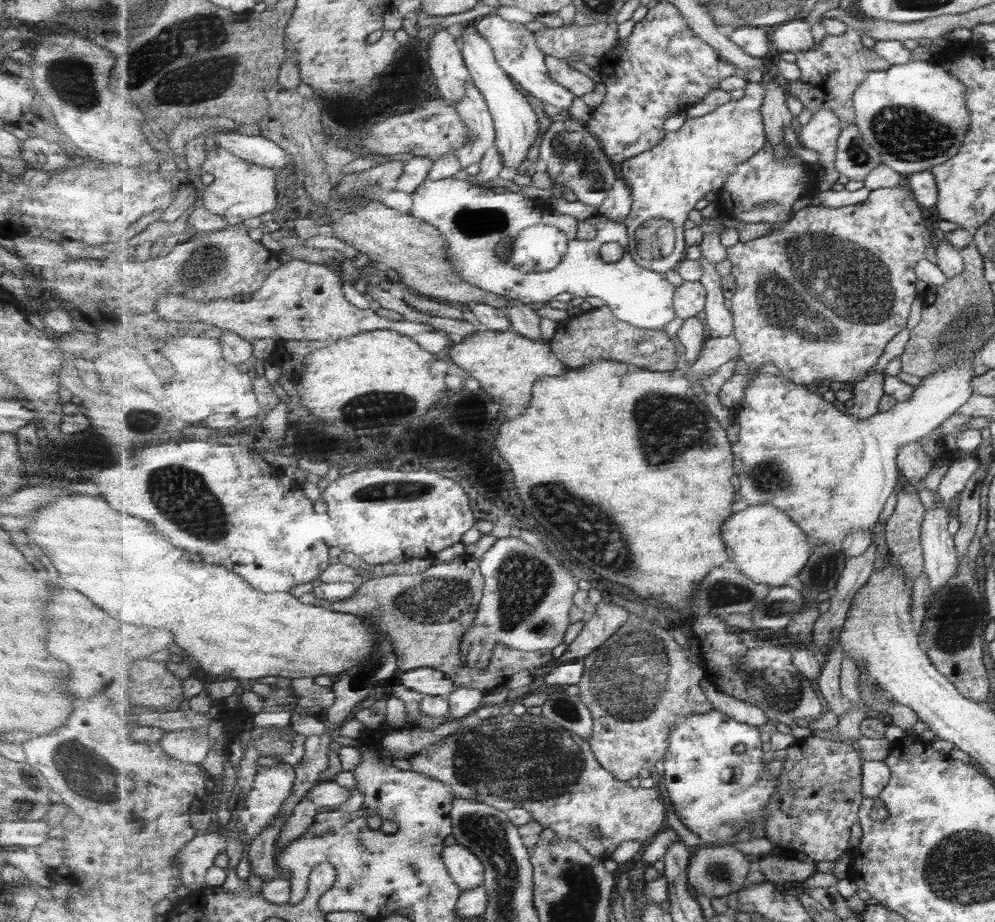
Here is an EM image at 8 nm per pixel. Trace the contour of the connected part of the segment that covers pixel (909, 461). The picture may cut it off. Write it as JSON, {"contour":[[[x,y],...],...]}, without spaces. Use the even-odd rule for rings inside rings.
{"contour":[[[919,442],[909,444],[899,450],[898,466],[902,476],[907,480],[925,479],[933,470],[936,459],[923,450]]]}

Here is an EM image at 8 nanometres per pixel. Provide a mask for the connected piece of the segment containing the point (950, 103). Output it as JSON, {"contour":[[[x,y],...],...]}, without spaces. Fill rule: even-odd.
{"contour":[[[936,61],[909,62],[893,65],[887,71],[871,72],[863,84],[859,85],[859,90],[855,91],[854,102],[857,112],[855,123],[861,130],[865,142],[879,151],[883,163],[906,177],[930,171],[931,167],[953,159],[962,150],[971,126],[966,84]]]}

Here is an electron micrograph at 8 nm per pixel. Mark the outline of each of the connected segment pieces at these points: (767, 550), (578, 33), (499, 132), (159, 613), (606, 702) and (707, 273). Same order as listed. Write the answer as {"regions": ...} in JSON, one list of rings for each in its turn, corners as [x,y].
{"regions":[[[[771,504],[749,505],[745,510],[736,512],[723,525],[723,541],[729,548],[731,561],[749,580],[757,584],[773,587],[785,586],[789,578],[799,576],[808,566],[813,548],[805,530],[781,508]]],[[[616,21],[585,26],[570,24],[557,28],[544,26],[535,34],[539,48],[545,54],[563,61],[581,56],[602,57],[620,41]]],[[[465,28],[463,38],[460,40],[465,65],[469,68],[472,81],[481,90],[493,113],[496,128],[496,146],[503,159],[503,166],[515,169],[525,160],[529,148],[533,146],[539,134],[539,120],[531,106],[530,100],[521,94],[517,84],[503,71],[494,54],[494,48],[489,40],[477,28]]],[[[69,494],[67,496],[59,496],[51,502],[47,502],[43,508],[39,508],[37,512],[29,514],[29,518],[25,518],[25,526],[23,532],[29,536],[29,540],[33,540],[31,544],[39,548],[41,554],[45,554],[51,564],[55,566],[57,574],[61,576],[61,580],[71,586],[73,590],[77,590],[79,594],[83,594],[85,598],[89,598],[95,606],[99,606],[103,612],[107,612],[111,618],[119,618],[119,620],[129,620],[137,626],[149,626],[149,628],[167,628],[173,632],[173,642],[177,646],[184,649],[190,656],[197,658],[197,662],[201,664],[201,668],[213,676],[227,676],[228,679],[257,680],[257,678],[269,676],[281,676],[289,679],[301,679],[305,677],[315,678],[315,676],[335,676],[335,674],[344,674],[359,663],[363,663],[365,659],[371,658],[375,652],[375,645],[379,643],[379,636],[373,632],[371,626],[367,626],[367,622],[359,615],[347,614],[343,612],[335,612],[330,608],[324,608],[319,604],[314,604],[310,599],[295,598],[289,592],[261,592],[256,589],[250,581],[243,580],[239,573],[231,571],[231,569],[219,566],[218,564],[207,564],[207,562],[193,562],[191,553],[173,546],[169,540],[165,540],[165,536],[147,520],[139,520],[135,516],[119,514],[115,510],[111,510],[102,498],[95,496],[79,496],[79,494]]],[[[633,613],[617,633],[583,660],[584,677],[578,687],[595,718],[591,748],[599,763],[622,781],[637,778],[643,768],[665,760],[671,730],[679,720],[714,709],[701,687],[707,676],[704,668],[691,662],[683,646],[661,626]]],[[[701,258],[703,263],[703,276],[701,282],[707,289],[706,323],[708,326],[707,336],[723,337],[734,334],[734,312],[725,306],[725,295],[722,287],[722,278],[717,274],[715,264],[707,258]]]]}

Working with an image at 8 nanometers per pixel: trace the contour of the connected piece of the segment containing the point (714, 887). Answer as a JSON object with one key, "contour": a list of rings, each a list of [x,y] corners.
{"contour":[[[733,844],[709,847],[697,846],[691,856],[689,868],[687,868],[688,884],[696,893],[708,898],[727,898],[748,886],[747,877],[749,877],[752,868],[753,865],[749,858],[745,856],[745,852],[737,850],[737,847]]]}

